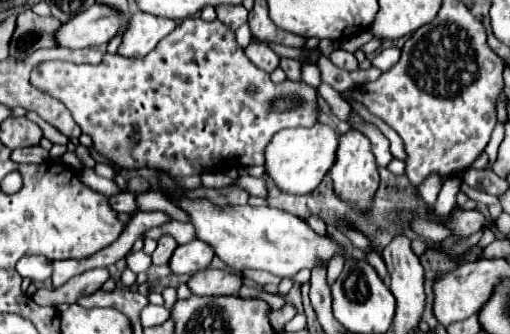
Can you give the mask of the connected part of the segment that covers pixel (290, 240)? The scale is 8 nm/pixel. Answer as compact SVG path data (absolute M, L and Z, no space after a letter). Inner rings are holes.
M178 199L176 205L190 213L192 225L196 227L196 237L208 243L222 261L236 269L236 273L250 267L264 269L278 277L294 277L300 269L312 271L314 267L326 267L336 255L348 259L344 245L340 245L336 239L314 233L306 221L276 207L216 207L210 201L188 199Z

